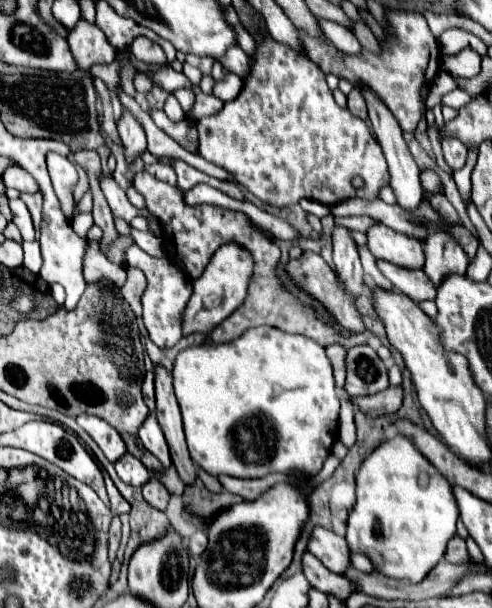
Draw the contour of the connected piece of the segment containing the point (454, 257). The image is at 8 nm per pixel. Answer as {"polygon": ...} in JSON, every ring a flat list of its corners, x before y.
{"polygon":[[443,230,429,234,429,238,423,242,423,250,427,254,427,262,423,270,435,286,439,286,441,280,451,272,465,274,469,266,467,254,461,250,455,238]]}

